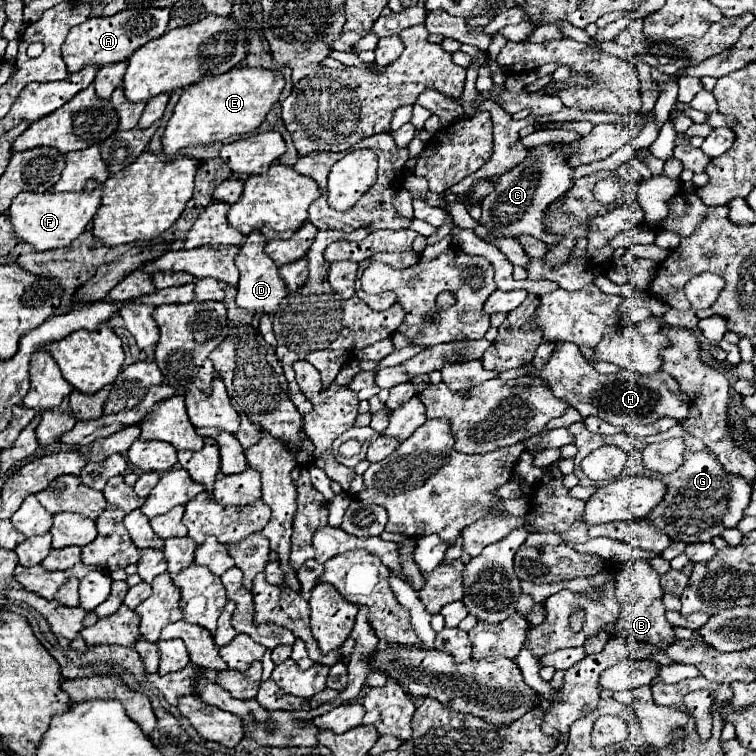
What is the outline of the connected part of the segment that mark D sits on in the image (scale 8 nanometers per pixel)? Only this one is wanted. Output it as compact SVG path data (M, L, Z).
M250 234L246 236L240 254L236 256L236 268L240 270L240 282L238 282L238 294L236 304L246 312L264 312L274 314L280 302L286 298L286 286L284 280L278 276L278 268L274 266L272 258L266 254L266 238L262 234Z

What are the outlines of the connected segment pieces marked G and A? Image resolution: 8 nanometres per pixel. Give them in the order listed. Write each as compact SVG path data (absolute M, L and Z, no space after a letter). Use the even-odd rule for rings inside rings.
M682 432L686 450L684 450L684 466L676 470L676 474L662 476L666 484L664 500L646 516L646 520L670 540L692 544L692 542L710 542L720 536L726 528L734 528L744 516L744 508L750 504L752 486L736 478L734 474L726 474L716 462L716 456L700 442L700 438Z
M148 8L144 12L124 10L110 18L88 18L80 26L72 28L62 46L62 58L68 66L68 74L80 72L84 64L114 64L126 60L138 46L144 46L148 40L160 38L170 22L170 8Z

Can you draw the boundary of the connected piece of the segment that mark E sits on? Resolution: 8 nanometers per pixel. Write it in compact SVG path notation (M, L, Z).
M234 68L214 78L202 78L186 88L180 96L168 126L162 136L162 150L166 158L174 158L178 150L196 144L224 142L232 136L254 132L266 118L272 104L284 88L284 78L278 72L264 68Z

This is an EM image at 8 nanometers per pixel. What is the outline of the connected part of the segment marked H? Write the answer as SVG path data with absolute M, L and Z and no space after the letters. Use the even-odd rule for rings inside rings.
M564 344L558 346L548 360L548 364L542 370L528 366L516 368L516 370L506 370L500 372L500 380L514 380L516 376L522 374L534 374L538 378L544 378L550 384L550 390L554 392L556 398L562 398L568 402L568 406L576 408L580 416L598 416L610 424L616 426L632 426L632 424L652 424L664 416L672 416L676 420L688 418L688 400L680 392L678 382L666 374L666 372L656 372L656 374L636 374L630 370L620 370L618 374L598 374L594 366L582 356L578 346Z

